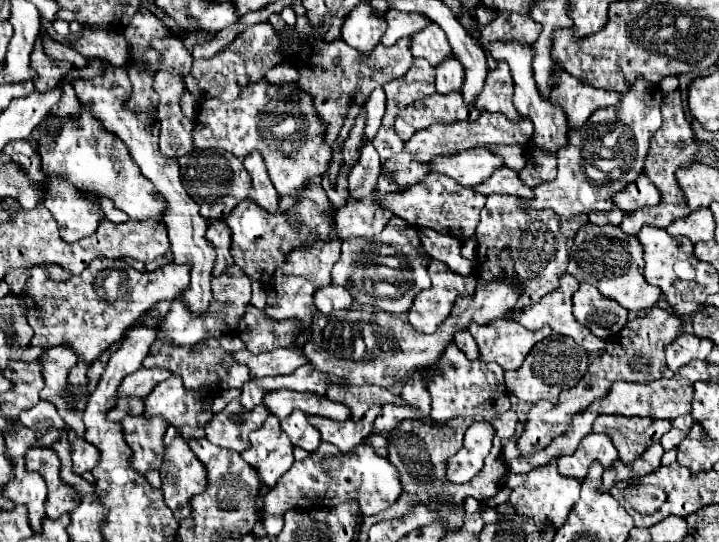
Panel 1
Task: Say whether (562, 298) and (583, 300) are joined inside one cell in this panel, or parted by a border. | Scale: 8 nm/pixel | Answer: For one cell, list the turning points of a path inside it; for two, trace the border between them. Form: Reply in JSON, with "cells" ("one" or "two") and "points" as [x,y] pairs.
{"cells":"two","points":[[580,282],[580,286],[573,296],[574,317],[578,323],[587,327],[596,337],[606,340]]}

